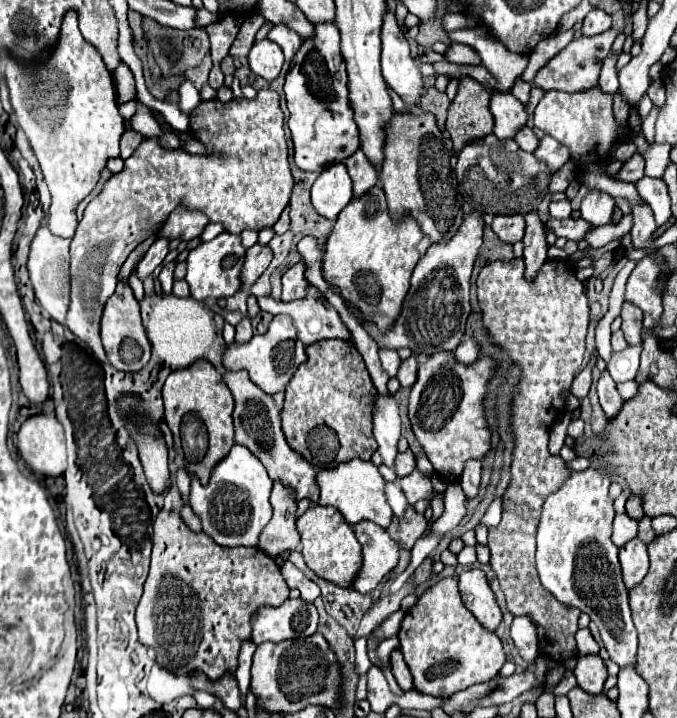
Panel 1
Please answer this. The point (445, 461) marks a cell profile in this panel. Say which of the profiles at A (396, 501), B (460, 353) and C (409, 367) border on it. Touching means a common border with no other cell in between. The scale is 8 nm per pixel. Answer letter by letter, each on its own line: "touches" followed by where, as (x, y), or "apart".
A: apart
B: touches (462, 363)
C: touches (416, 375)

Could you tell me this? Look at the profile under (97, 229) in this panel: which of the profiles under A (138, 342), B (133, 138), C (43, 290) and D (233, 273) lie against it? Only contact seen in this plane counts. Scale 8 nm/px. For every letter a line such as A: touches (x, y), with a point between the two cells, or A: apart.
A: touches (99, 322)
B: touches (134, 149)
C: touches (68, 301)
D: touches (231, 232)

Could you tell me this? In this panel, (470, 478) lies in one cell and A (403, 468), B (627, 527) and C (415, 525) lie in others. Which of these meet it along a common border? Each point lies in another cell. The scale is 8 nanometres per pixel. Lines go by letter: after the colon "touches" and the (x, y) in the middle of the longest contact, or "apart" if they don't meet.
A: apart
B: apart
C: apart

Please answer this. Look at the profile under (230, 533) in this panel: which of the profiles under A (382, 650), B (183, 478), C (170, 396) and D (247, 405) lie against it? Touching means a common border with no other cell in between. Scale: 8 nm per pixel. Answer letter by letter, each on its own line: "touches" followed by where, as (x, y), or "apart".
A: apart
B: touches (189, 487)
C: touches (212, 468)
D: touches (257, 457)

